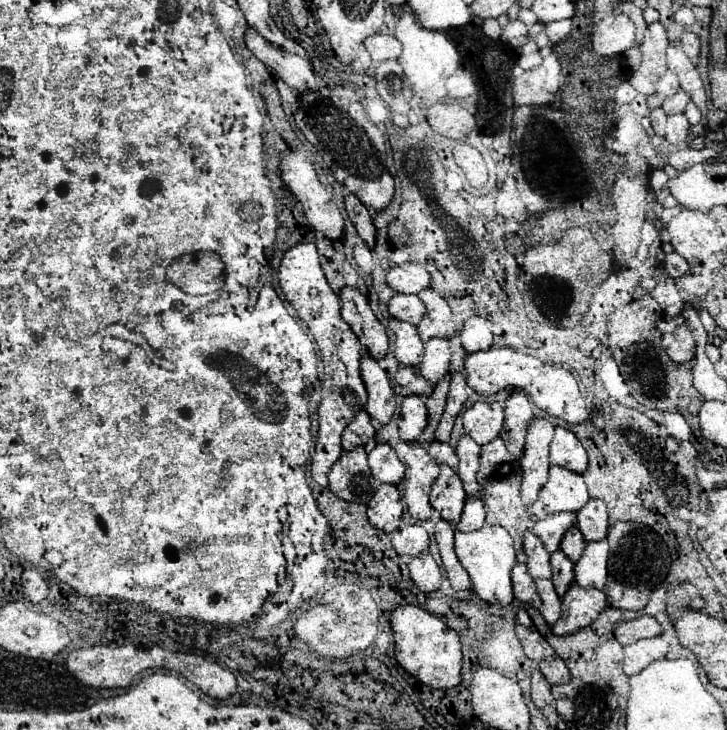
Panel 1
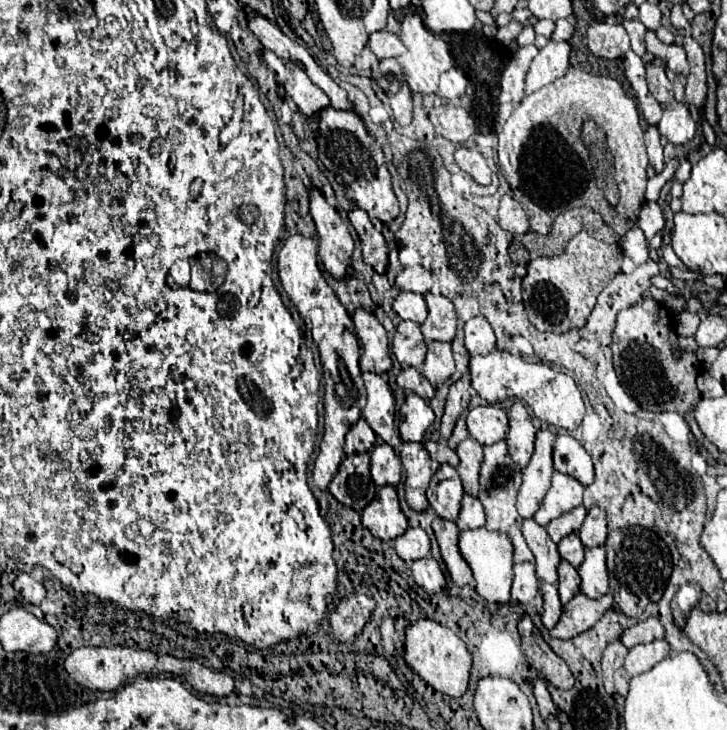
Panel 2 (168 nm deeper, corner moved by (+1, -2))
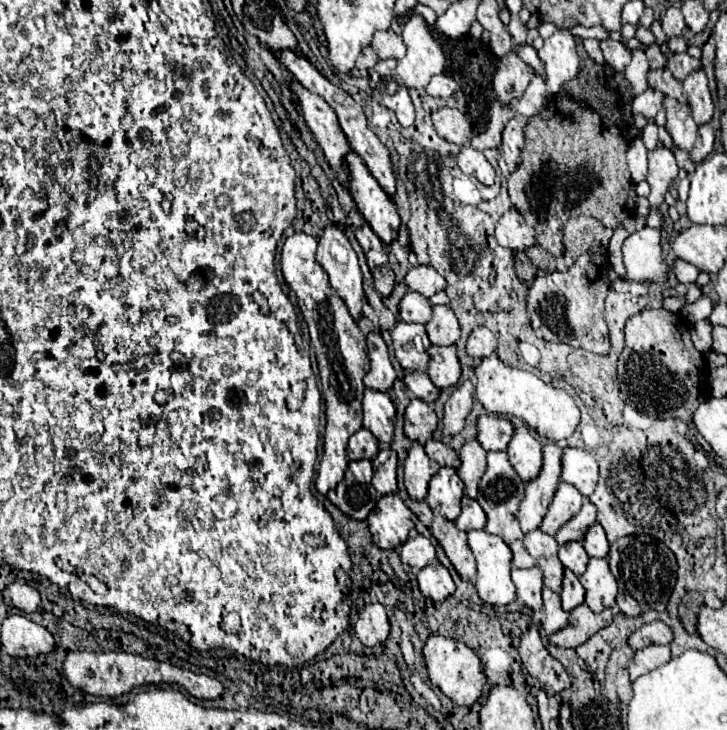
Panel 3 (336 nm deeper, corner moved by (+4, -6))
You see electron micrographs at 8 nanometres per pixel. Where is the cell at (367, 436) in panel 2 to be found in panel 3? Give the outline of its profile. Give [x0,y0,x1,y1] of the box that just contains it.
[348,428,378,460]

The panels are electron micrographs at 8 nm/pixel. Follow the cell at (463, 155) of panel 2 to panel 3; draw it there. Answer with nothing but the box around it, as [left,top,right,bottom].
[458,146,494,186]

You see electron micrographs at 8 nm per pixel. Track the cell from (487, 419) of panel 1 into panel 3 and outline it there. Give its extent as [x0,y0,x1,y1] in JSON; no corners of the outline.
[476,414,514,450]

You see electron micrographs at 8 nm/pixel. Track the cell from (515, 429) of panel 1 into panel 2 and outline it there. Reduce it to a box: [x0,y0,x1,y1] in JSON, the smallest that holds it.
[507,402,535,468]

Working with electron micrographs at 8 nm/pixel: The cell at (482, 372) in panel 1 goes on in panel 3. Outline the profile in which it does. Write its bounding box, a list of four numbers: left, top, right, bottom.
[474,356,580,442]

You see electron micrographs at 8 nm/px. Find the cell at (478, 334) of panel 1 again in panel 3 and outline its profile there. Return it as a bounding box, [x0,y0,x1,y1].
[466,326,496,360]

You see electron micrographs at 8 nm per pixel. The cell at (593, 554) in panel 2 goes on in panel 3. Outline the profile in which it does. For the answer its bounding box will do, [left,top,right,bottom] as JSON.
[580,558,618,612]

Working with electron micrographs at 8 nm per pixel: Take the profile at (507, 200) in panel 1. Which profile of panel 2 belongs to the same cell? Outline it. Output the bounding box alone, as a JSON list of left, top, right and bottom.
[499,196,529,234]

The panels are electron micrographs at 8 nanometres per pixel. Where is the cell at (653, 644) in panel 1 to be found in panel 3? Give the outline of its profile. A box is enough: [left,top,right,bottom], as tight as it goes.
[628,646,670,680]

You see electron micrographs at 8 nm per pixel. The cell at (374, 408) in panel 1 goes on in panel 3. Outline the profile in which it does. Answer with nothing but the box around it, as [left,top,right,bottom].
[362,388,396,444]

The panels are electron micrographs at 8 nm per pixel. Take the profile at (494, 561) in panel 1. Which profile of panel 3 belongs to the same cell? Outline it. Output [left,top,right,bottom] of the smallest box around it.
[468,530,516,606]

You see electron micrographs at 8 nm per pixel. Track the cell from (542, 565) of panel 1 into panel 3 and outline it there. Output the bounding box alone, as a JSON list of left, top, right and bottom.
[524,530,564,594]

